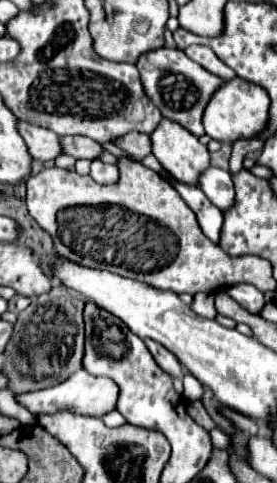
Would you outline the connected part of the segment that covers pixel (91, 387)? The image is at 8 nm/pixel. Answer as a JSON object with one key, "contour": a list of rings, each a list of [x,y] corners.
{"contour":[[[86,370],[74,372],[70,378],[66,378],[64,382],[60,382],[52,388],[26,392],[26,394],[16,396],[16,400],[26,410],[30,410],[34,416],[56,414],[56,412],[62,412],[62,410],[70,410],[70,412],[82,414],[82,416],[102,416],[102,414],[114,410],[116,398],[118,398],[118,386],[110,378],[96,378],[96,376],[90,376]]]}

